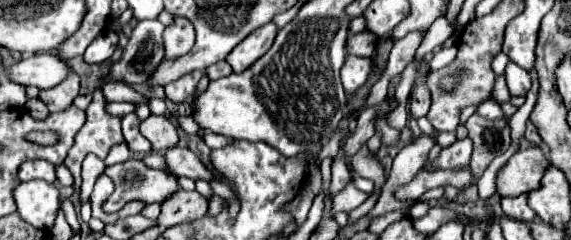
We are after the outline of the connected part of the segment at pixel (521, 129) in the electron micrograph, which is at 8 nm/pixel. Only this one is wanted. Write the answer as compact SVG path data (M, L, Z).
M535 68L531 70L530 76L532 86L525 96L526 101L509 119L509 126L511 128L511 138L516 137L520 140L520 142L524 138L524 133L526 130L525 123L527 122L536 104L539 89L538 74Z

